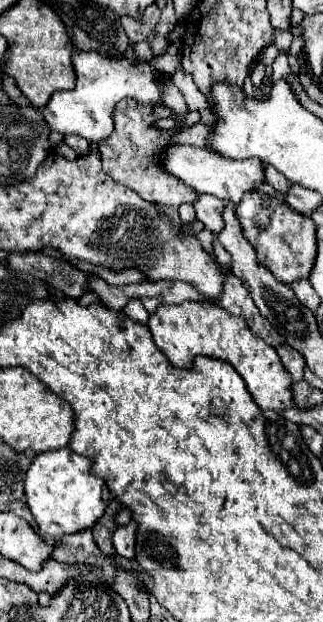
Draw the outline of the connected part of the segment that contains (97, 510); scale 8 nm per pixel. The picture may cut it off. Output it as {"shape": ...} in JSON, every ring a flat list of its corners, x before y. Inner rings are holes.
{"shape":[[68,446,36,454,26,474,24,486,28,506,44,538,62,538,66,534,90,530,100,520,100,516,104,514,106,506,112,500,102,478,96,478,90,472,90,460,80,458]]}

